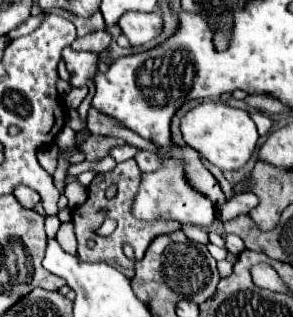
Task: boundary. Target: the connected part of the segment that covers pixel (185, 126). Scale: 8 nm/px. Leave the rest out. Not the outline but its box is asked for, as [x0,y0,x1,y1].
[180,101,258,171]

